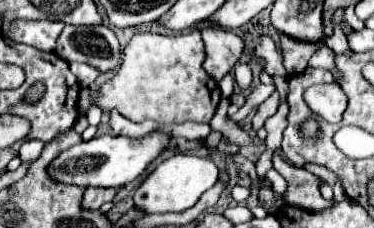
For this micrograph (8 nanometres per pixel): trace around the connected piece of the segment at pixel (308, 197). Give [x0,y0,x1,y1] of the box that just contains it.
[273,155,333,211]

